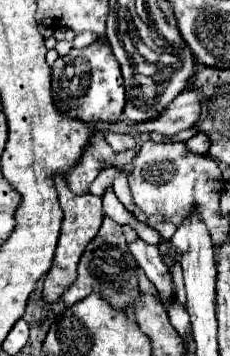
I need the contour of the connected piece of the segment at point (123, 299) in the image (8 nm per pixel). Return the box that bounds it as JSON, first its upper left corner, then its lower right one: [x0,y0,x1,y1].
[62,217,140,311]

